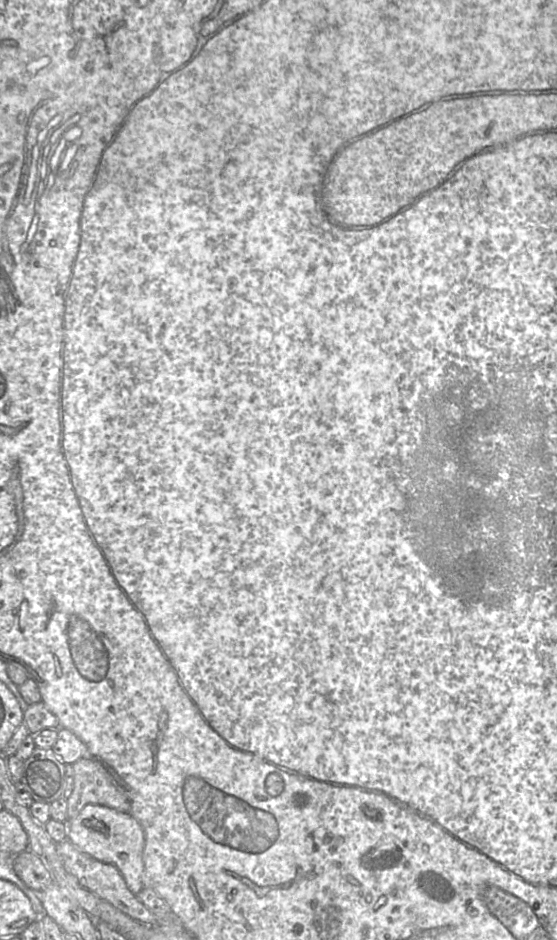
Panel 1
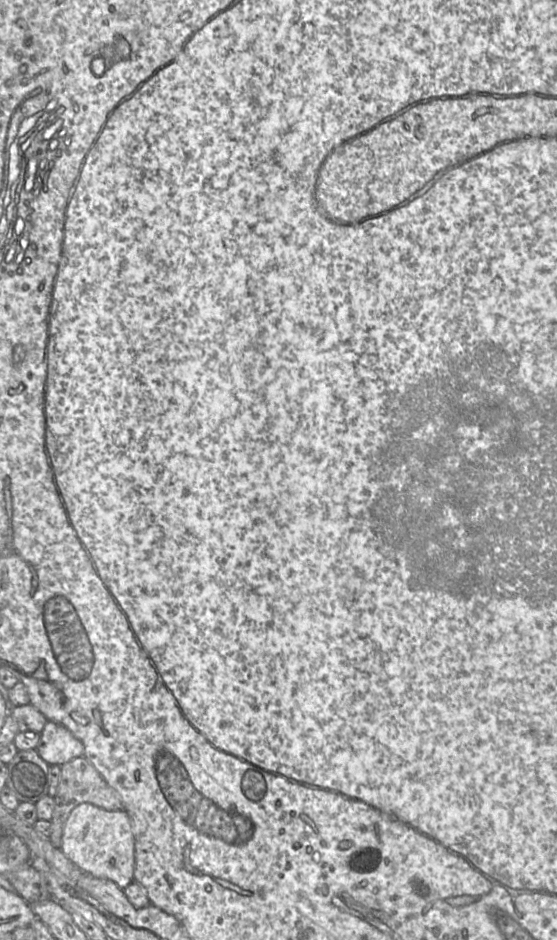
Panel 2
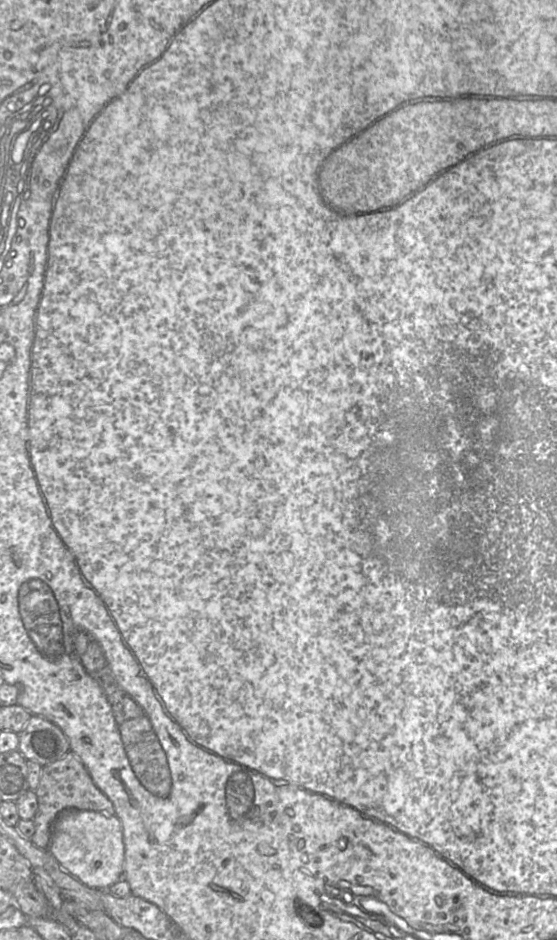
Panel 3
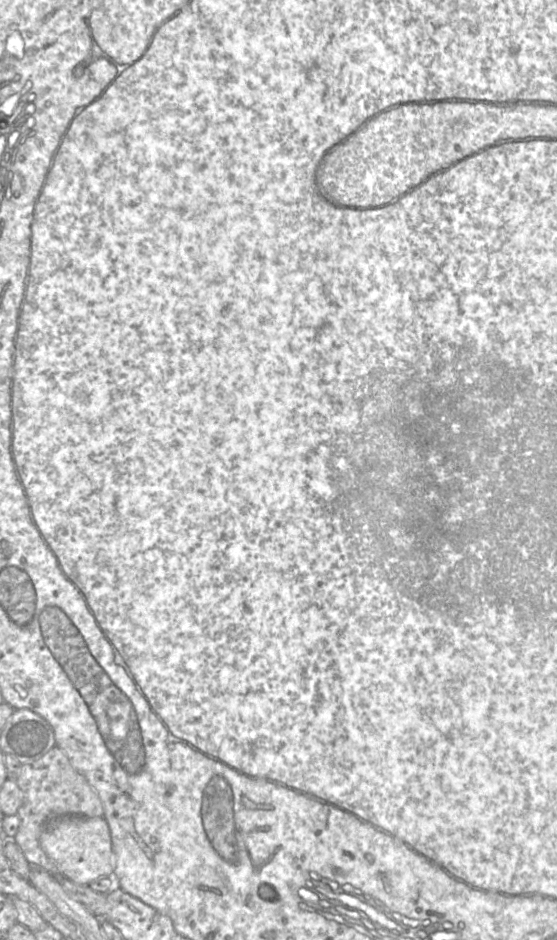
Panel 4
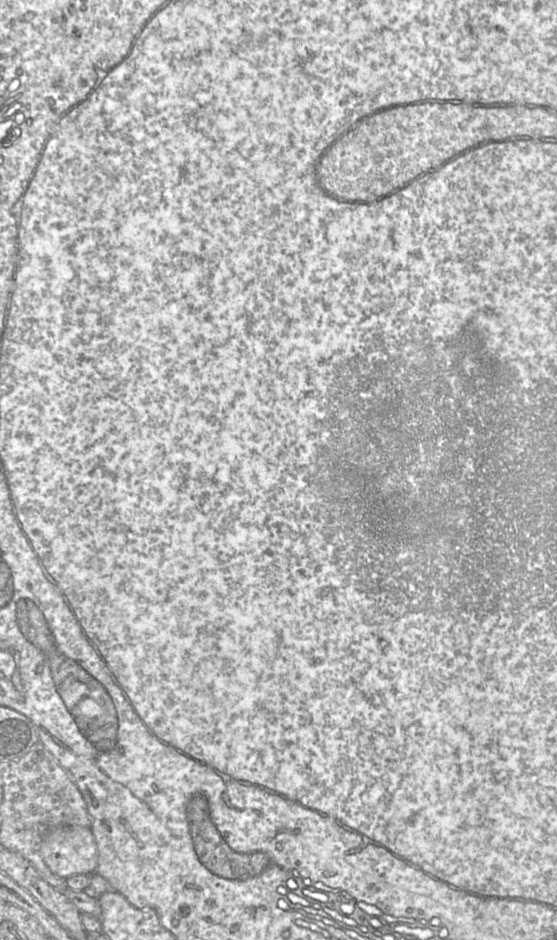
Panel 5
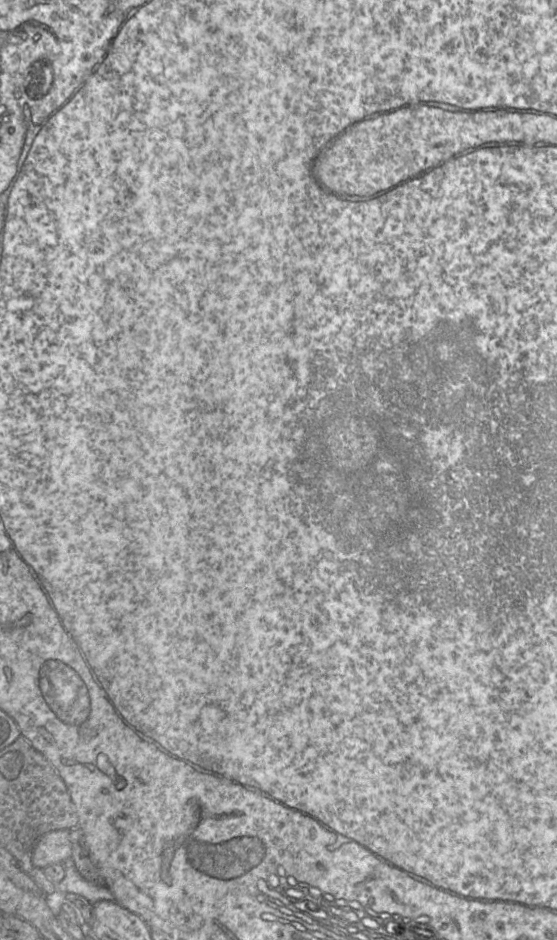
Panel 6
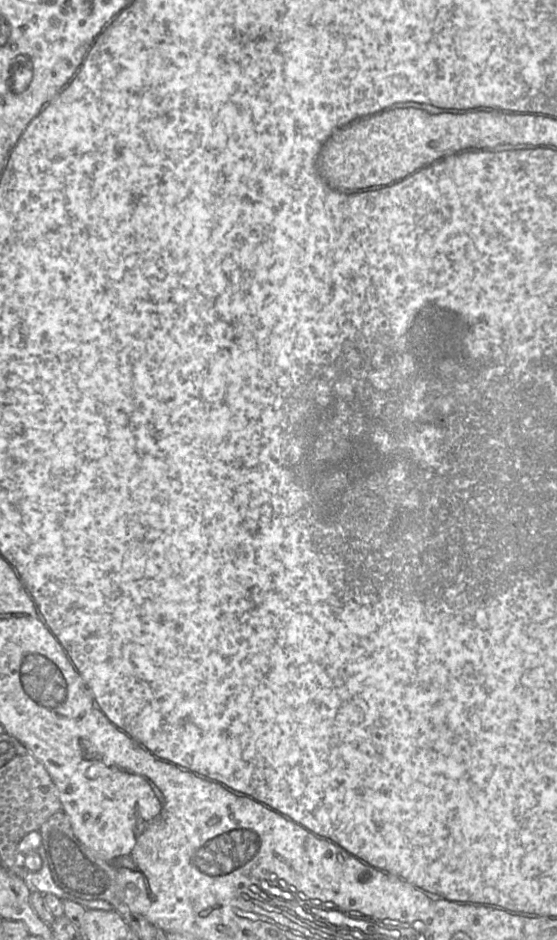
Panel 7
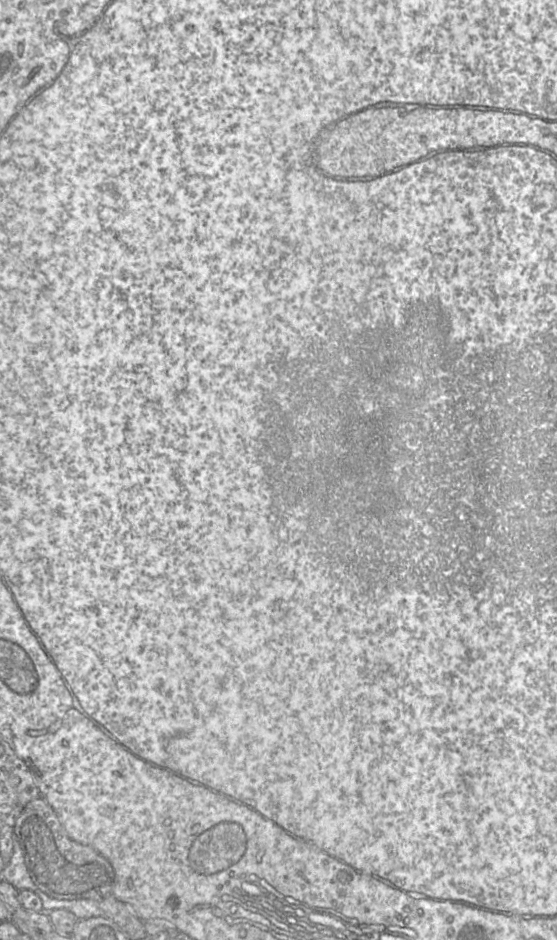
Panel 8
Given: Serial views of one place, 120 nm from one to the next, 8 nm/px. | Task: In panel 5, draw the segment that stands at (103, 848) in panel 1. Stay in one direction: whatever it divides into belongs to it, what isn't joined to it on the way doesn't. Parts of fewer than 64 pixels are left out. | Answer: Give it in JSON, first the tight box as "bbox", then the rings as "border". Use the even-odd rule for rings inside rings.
{"bbox":[40,826,98,879],"border":[[[63,826],[50,831],[41,844],[40,855],[49,869],[62,879],[76,874],[93,874],[98,866],[97,844],[90,827]]]}

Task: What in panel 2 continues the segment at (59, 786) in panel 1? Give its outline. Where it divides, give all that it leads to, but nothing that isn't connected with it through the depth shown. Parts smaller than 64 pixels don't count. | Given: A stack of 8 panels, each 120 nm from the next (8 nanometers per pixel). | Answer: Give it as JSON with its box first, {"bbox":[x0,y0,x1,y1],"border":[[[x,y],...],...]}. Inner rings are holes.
{"bbox":[5,749,51,803],"border":[[[35,749],[19,750],[7,767],[5,786],[20,802],[36,803],[50,796],[51,765]]]}

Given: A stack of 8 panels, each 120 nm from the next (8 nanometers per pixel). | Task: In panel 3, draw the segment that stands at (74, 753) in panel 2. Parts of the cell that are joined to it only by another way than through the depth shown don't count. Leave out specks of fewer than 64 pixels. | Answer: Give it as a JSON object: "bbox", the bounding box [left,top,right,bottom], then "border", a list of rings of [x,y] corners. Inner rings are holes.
{"bbox":[17,715,70,766],"border":[[[32,715],[18,737],[17,751],[27,761],[42,766],[61,759],[70,751],[70,743],[64,732],[41,716]]]}

